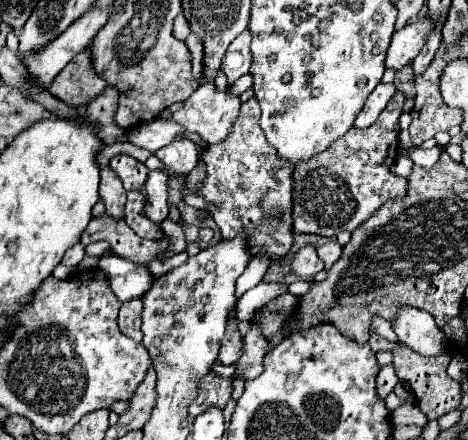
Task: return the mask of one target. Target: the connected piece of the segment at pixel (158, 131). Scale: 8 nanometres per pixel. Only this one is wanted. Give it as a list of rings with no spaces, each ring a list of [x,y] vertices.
[[[159,118],[147,122],[147,124],[139,124],[133,130],[127,132],[127,140],[143,150],[149,150],[151,154],[155,154],[159,148],[163,148],[165,144],[171,144],[177,138],[187,138],[195,144],[203,142],[201,136],[185,130],[183,126],[179,126],[177,122],[163,122]]]

